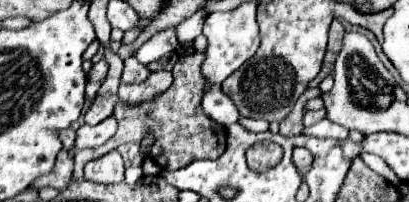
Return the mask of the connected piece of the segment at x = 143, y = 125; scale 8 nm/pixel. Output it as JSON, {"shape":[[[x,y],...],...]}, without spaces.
{"shape":[[[195,52],[191,56],[181,56],[172,70],[174,80],[171,88],[165,90],[163,94],[157,94],[149,102],[133,106],[119,100],[113,112],[113,116],[119,122],[115,136],[109,138],[99,148],[77,150],[77,154],[73,156],[75,160],[73,178],[83,180],[83,166],[89,160],[101,158],[103,154],[115,150],[119,144],[125,144],[125,142],[141,144],[143,136],[149,132],[155,136],[155,142],[147,150],[147,156],[155,160],[163,170],[177,170],[199,158],[209,158],[209,160],[219,158],[227,146],[227,130],[215,120],[209,120],[209,116],[205,116],[201,108],[201,96],[203,96],[203,84],[205,84],[205,78],[201,76],[201,60],[205,60],[201,52]]]}

